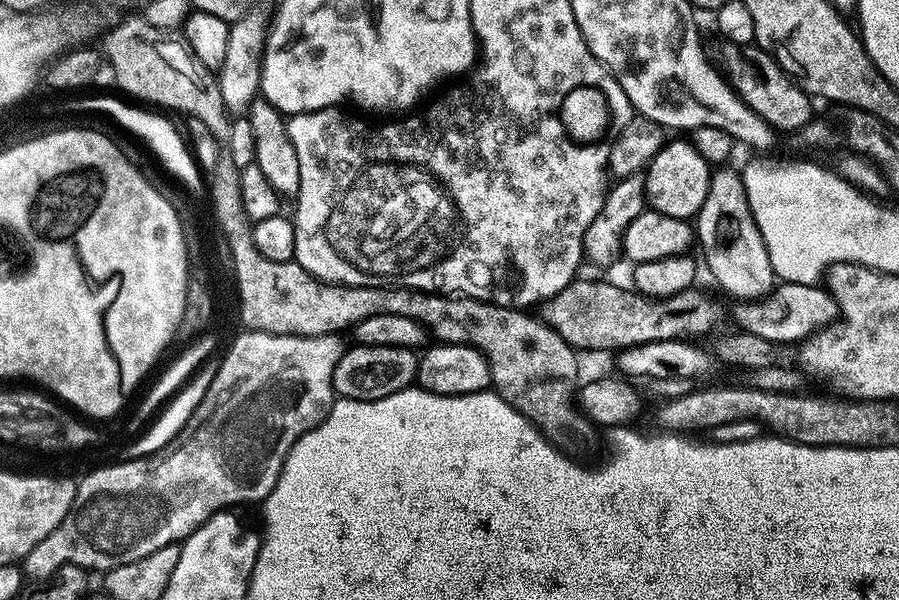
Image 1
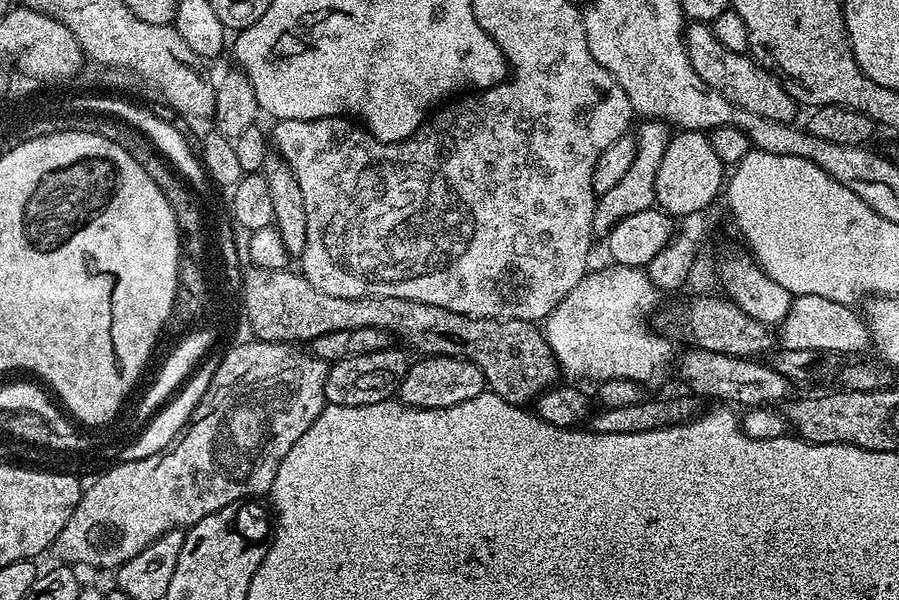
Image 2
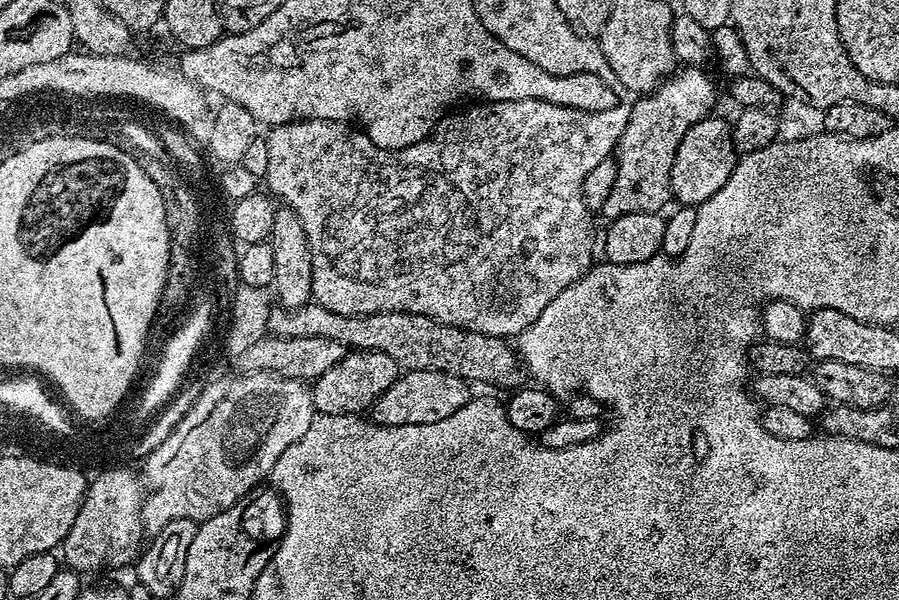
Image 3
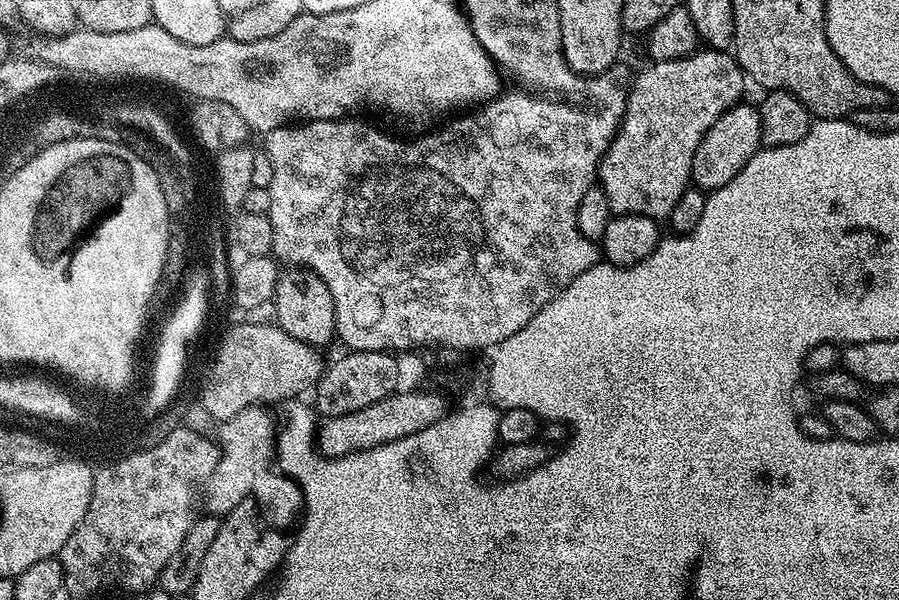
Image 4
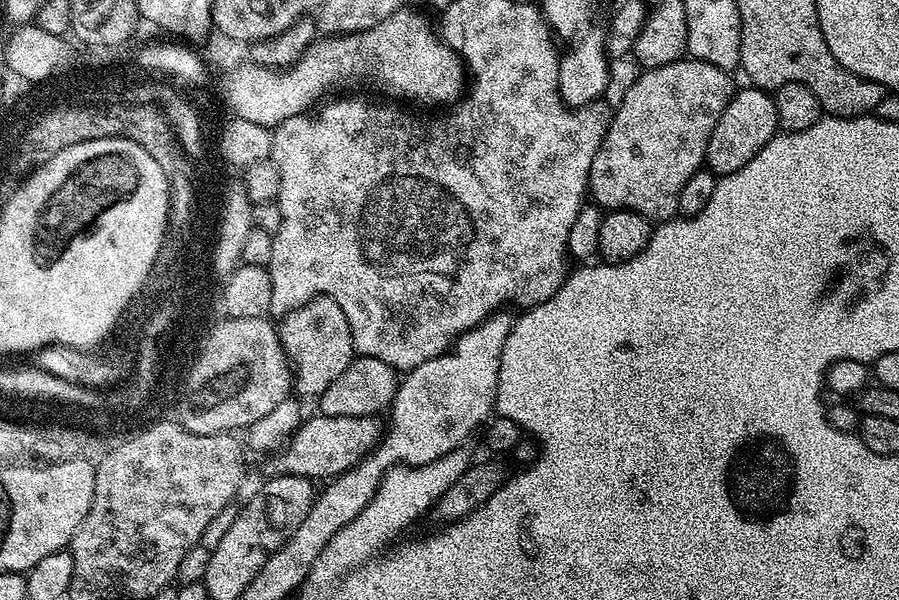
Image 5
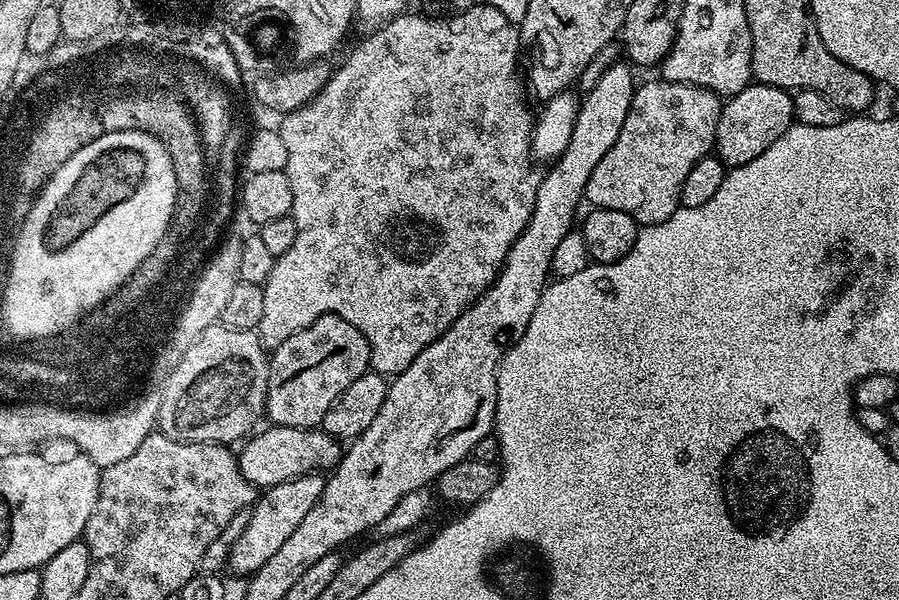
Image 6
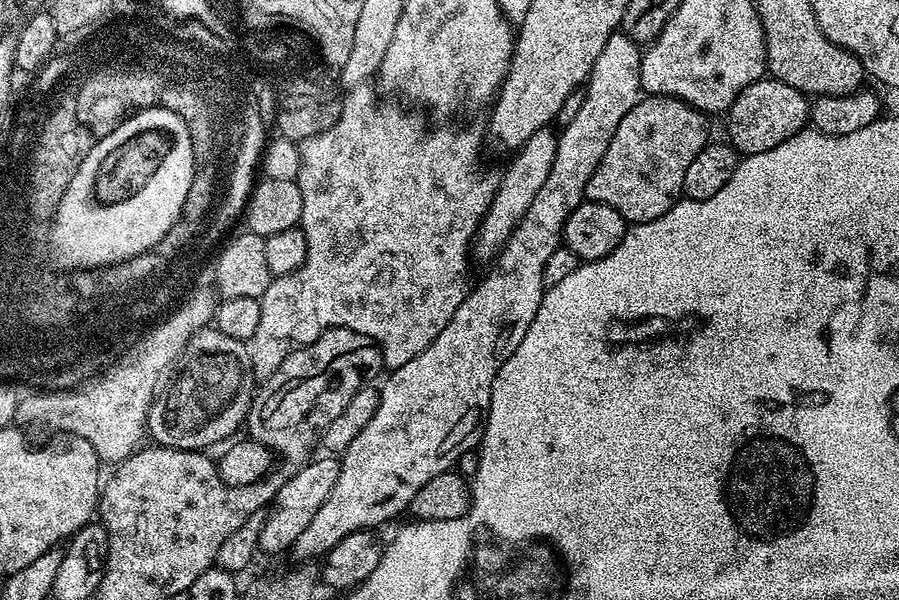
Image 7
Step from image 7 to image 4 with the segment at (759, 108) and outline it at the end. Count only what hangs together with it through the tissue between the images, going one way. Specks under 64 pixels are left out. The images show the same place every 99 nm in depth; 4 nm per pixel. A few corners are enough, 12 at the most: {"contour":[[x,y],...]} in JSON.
{"contour":[[735,104],[694,150],[691,183],[726,186],[761,147],[759,107]]}

